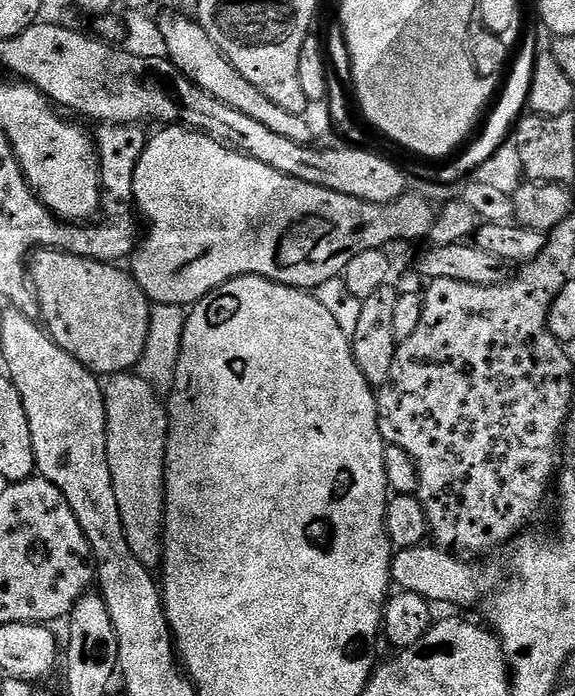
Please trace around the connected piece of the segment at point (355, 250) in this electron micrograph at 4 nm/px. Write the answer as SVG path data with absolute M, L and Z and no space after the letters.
M164 126L159 131L160 133L153 140L151 137L145 143L142 158L138 158L138 166L134 170L134 204L143 223L144 220L148 223L148 237L145 240L143 237L142 243L137 247L130 260L132 276L153 305L191 306L218 286L239 276L261 276L276 284L285 284L291 288L315 290L320 284L335 280L344 273L350 258L354 258L354 254L362 254L366 250L378 250L379 248L387 249L388 244L394 243L395 240L424 240L431 234L434 225L432 204L420 196L408 194L401 199L393 200L391 204L375 204L369 200L359 200L353 196L338 194L334 190L326 190L322 186L314 186L310 182L302 182L298 178L290 178L286 174L278 174L278 170L244 155L243 152L236 151L235 148L229 148L227 144L221 144L213 136L207 136L206 133L195 131L187 126Z

